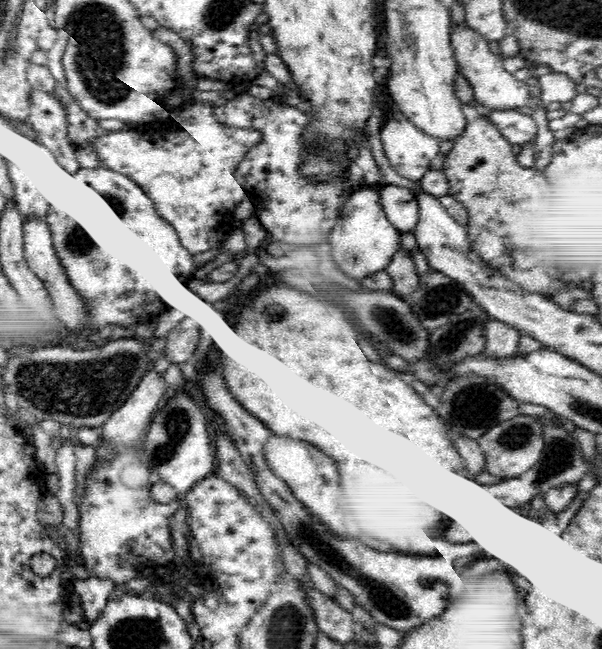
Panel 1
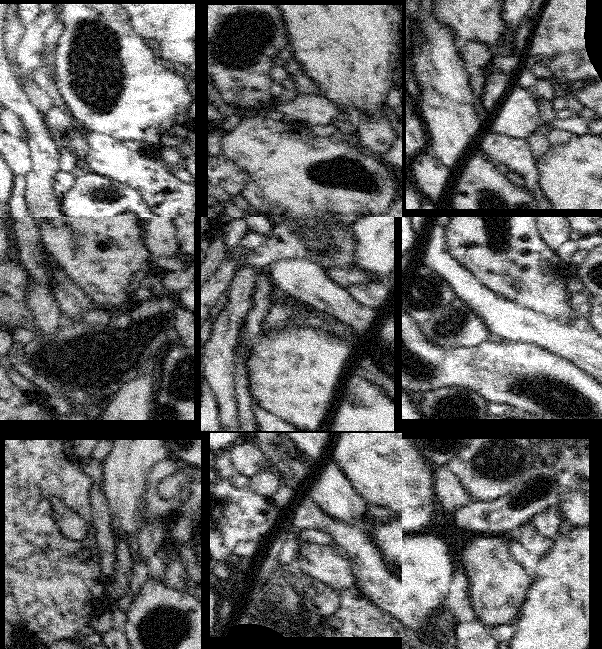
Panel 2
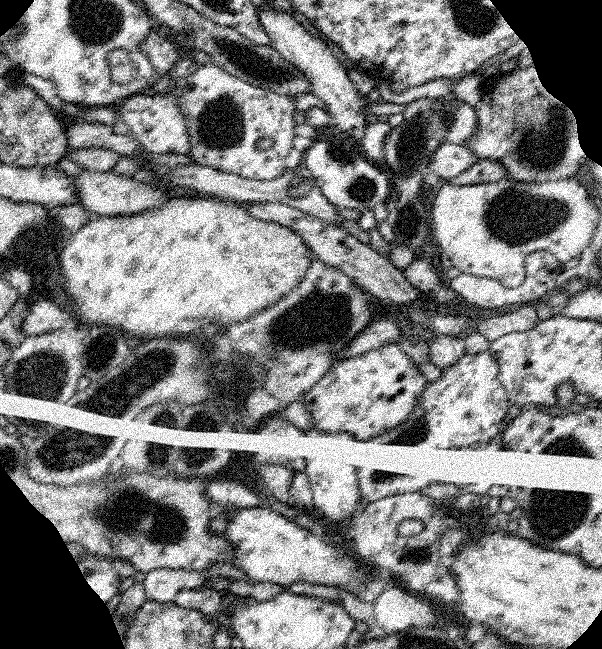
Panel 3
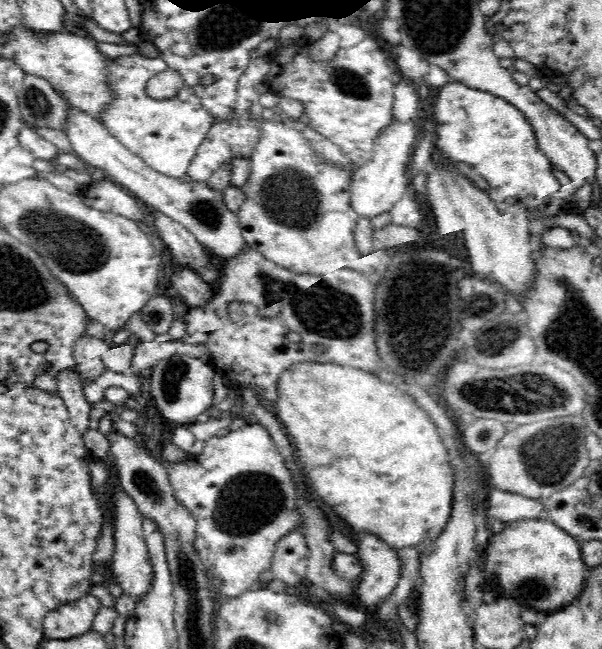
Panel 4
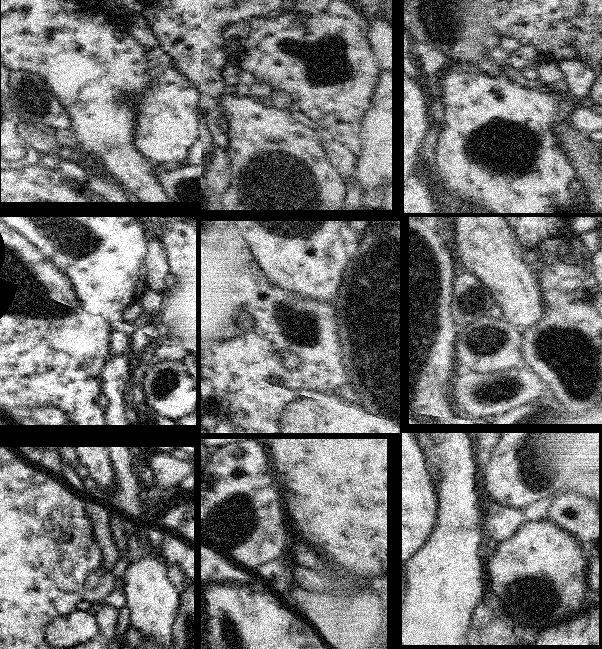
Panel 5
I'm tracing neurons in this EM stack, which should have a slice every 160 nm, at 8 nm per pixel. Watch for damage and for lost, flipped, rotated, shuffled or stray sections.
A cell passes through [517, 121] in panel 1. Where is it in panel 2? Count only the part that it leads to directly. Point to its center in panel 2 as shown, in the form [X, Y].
[514, 152]

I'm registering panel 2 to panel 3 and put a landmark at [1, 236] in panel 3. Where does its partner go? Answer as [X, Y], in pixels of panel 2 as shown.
[435, 593]

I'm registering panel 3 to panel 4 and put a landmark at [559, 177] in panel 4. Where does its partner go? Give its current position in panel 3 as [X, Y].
[212, 636]

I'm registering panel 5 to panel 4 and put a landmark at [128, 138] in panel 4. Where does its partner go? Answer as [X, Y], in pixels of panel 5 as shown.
[124, 123]

